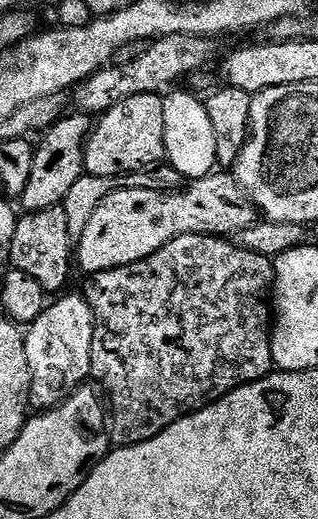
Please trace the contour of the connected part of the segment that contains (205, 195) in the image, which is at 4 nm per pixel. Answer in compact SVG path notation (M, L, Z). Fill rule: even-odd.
M213 173L202 179L193 180L181 189L167 192L140 189L139 187L121 187L120 190L105 195L96 205L92 217L84 225L84 233L76 241L76 267L89 277L101 271L111 271L124 265L132 265L136 261L144 261L152 257L164 245L182 235L216 235L234 237L238 232L259 222L260 212L254 202L246 196L246 191L230 173Z

